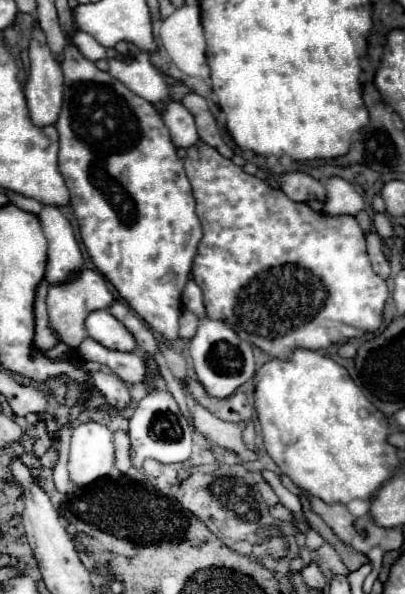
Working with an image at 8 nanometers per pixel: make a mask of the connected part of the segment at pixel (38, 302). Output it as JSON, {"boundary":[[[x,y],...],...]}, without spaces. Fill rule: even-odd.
{"boundary":[[[43,279],[37,287],[37,297],[35,297],[35,347],[39,351],[49,351],[59,343],[57,331],[49,325],[49,315],[47,315],[47,289],[49,283]]]}

